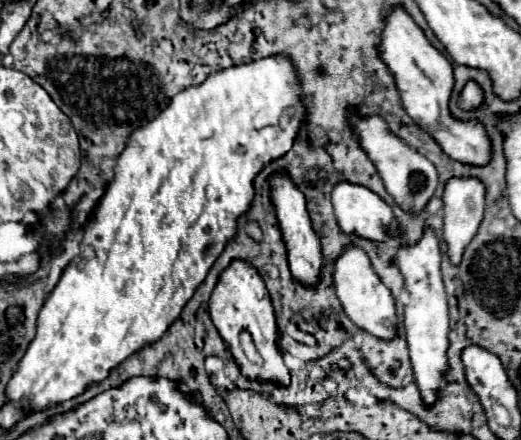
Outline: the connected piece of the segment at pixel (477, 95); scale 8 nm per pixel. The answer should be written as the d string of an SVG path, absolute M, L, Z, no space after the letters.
M468 82L464 86L464 90L460 92L460 106L466 108L466 110L472 110L472 108L478 108L482 104L482 90L478 84L474 82Z

